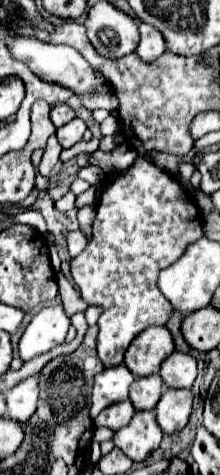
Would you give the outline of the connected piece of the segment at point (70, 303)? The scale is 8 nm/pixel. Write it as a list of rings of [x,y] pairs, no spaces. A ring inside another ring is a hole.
[[[60,272],[57,277],[58,292],[61,296],[61,302],[63,302],[63,308],[65,308],[65,314],[67,316],[73,316],[77,312],[83,312],[87,308],[85,300],[79,296],[79,290],[75,290],[71,286],[71,282],[67,280],[62,272]]]

